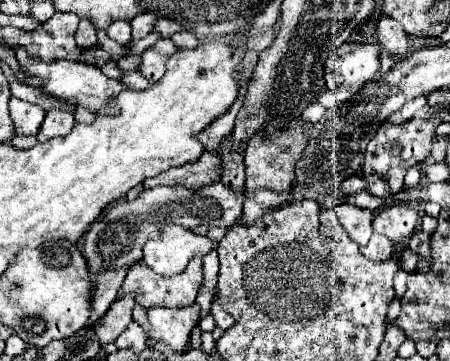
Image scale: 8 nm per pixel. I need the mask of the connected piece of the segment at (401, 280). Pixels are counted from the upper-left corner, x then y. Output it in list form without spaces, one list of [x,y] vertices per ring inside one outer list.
[[[398,260],[398,272],[394,276],[395,295],[401,299],[407,289],[407,272],[405,272],[402,263]]]

